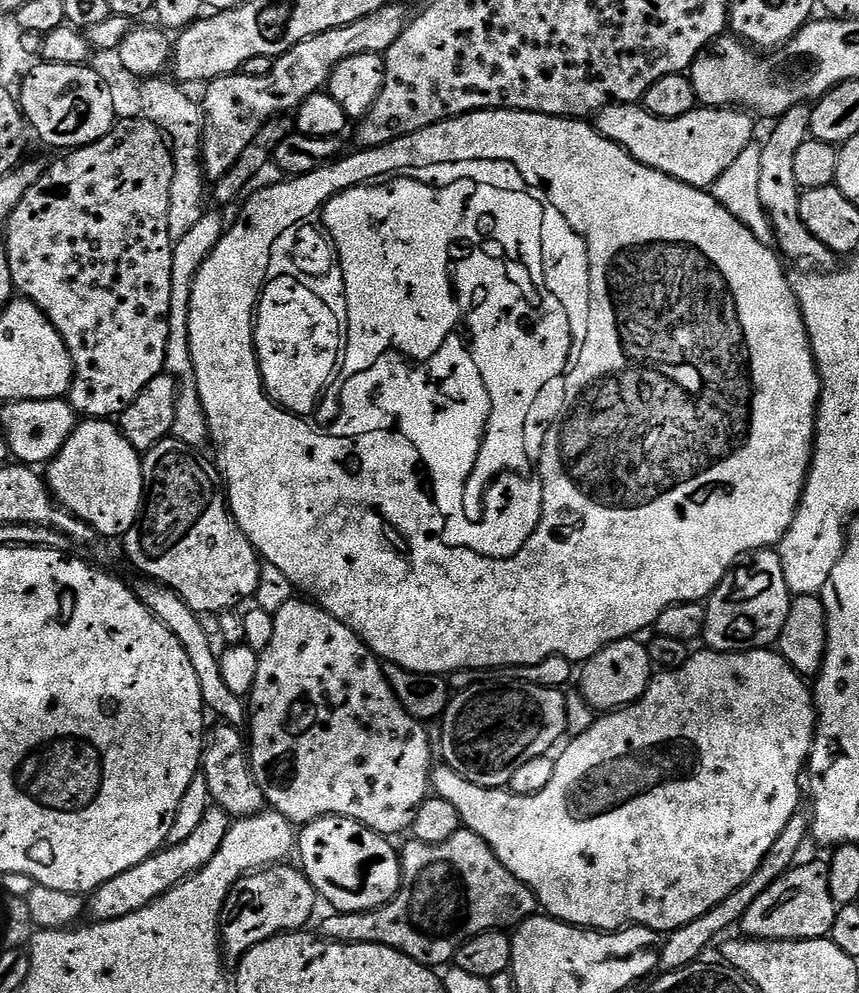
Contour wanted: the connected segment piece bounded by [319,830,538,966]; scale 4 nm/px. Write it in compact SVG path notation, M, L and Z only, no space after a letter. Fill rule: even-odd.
M461 830L450 838L446 838L446 842L427 844L421 840L409 839L407 843L408 845L406 845L404 849L401 847L398 852L400 857L400 888L393 894L389 904L384 904L381 908L375 908L373 912L342 912L339 914L328 914L328 917L321 922L321 933L319 932L319 935L323 937L325 941L339 942L341 944L381 944L387 948L398 950L410 958L414 958L414 962L418 962L419 964L437 966L436 964L445 963L444 965L447 965L449 962L455 961L456 951L470 938L474 938L483 932L511 929L513 926L519 925L521 922L527 920L528 917L537 915L538 901L536 895L532 893L532 889L527 888L517 876L510 874L510 870L506 870L506 866L502 866L500 859L492 853L492 847L490 847L490 845L478 834L474 834L467 830Z

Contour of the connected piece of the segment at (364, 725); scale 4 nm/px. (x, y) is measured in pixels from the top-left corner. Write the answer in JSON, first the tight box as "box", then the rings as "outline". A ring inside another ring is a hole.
{"box":[246,598,434,838],"outline":[[[299,598],[288,600],[273,615],[273,634],[264,651],[259,653],[257,674],[252,691],[246,700],[248,755],[252,762],[252,773],[264,795],[264,803],[271,811],[282,814],[293,826],[306,825],[319,816],[345,816],[358,821],[359,824],[365,824],[367,828],[379,832],[385,838],[395,837],[395,832],[407,833],[412,827],[412,820],[420,804],[430,792],[434,748],[433,745],[432,748],[428,745],[428,736],[424,733],[425,725],[414,719],[398,702],[391,686],[388,685],[388,678],[381,661],[364,645],[363,640],[355,636],[345,624],[328,615],[323,608],[307,599],[304,600]]]}

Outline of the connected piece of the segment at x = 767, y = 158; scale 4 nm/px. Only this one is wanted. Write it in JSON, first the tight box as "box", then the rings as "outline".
{"box":[758,106,837,272],"outline":[[[804,106],[791,108],[775,121],[772,133],[760,144],[762,154],[762,171],[758,174],[758,198],[768,215],[768,223],[772,226],[774,244],[780,247],[779,255],[785,261],[793,260],[800,272],[831,272],[837,267],[837,253],[832,252],[802,222],[800,213],[801,189],[794,182],[794,150],[809,139],[808,135],[809,109]]]}

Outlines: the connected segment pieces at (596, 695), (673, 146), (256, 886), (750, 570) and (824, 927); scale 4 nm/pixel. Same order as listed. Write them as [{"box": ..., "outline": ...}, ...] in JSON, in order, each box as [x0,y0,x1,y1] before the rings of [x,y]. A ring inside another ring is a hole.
[{"box":[578,638,654,710],"outline":[[[636,638],[619,640],[583,661],[581,668],[584,669],[581,672],[579,669],[578,672],[578,687],[594,710],[627,708],[636,703],[640,695],[648,689],[648,683],[654,675],[654,665],[647,647],[643,643],[639,644],[640,642]]]},{"box":[594,103,753,190],"outline":[[[639,103],[634,104],[605,104],[594,116],[594,127],[598,135],[614,142],[619,148],[624,148],[640,164],[647,168],[658,170],[678,182],[688,184],[692,188],[701,190],[711,189],[714,181],[730,166],[745,149],[747,144],[753,143],[752,120],[747,111],[734,108],[710,108],[697,106],[692,111],[682,114],[682,118],[673,120],[659,120],[650,115]]]},{"box":[220,866,318,961],"outline":[[[269,866],[243,876],[230,890],[230,894],[224,903],[224,909],[220,911],[220,922],[223,925],[222,932],[227,937],[222,952],[229,961],[239,961],[254,945],[261,944],[272,936],[279,936],[286,932],[294,932],[305,927],[304,923],[312,916],[312,911],[318,905],[318,897],[312,884],[304,877],[299,867],[284,868],[285,866]]]},{"box":[703,548,793,652],"outline":[[[759,548],[741,556],[704,604],[703,643],[713,652],[754,652],[775,645],[793,597],[782,574],[779,551]]]},{"box":[739,863,838,940],"outline":[[[797,863],[779,876],[746,910],[739,927],[753,940],[822,940],[831,933],[838,905],[830,894],[827,863]]]}]

